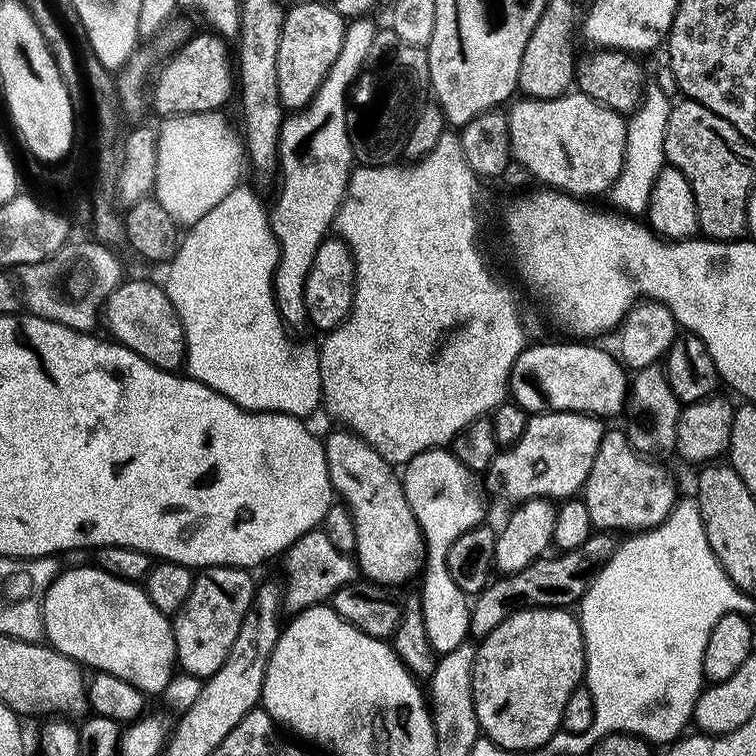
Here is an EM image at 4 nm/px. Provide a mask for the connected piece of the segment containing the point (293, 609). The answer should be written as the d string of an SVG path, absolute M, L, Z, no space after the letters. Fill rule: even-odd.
M313 530L302 534L283 553L284 572L288 575L288 585L283 585L283 607L289 613L303 612L315 604L331 601L332 596L342 586L353 583L358 576L358 565L351 555L340 552L340 548L324 533L324 530Z

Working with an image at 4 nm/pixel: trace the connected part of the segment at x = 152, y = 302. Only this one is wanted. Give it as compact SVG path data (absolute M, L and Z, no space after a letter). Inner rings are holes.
M121 281L103 302L102 322L117 343L146 358L152 365L168 371L177 371L183 365L185 338L181 319L163 285L158 282Z

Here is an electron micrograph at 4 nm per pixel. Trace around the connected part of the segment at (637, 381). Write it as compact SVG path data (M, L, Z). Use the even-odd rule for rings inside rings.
M660 364L635 369L630 376L628 401L624 403L622 413L622 430L628 435L633 450L649 458L664 458L660 456L667 452L675 453L681 407L680 400L674 398L674 390L670 390L670 382Z

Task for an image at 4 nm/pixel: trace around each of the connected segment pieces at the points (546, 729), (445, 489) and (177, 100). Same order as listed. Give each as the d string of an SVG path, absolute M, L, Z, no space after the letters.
M523 608L520 612L510 614L510 618L506 618L506 622L502 622L502 626L498 626L498 630L494 630L479 641L472 670L473 706L476 711L479 731L498 746L502 746L506 750L514 750L517 754L524 754L524 752L532 754L537 748L544 747L550 737L561 731L562 706L566 706L566 698L570 698L570 694L575 688L581 687L585 669L584 635L580 629L579 619L573 613L571 616L570 613L568 608Z
M447 447L431 448L422 454L418 454L414 458L410 458L408 464L403 465L402 468L402 483L404 486L404 493L406 494L406 502L410 502L410 510L414 514L414 518L418 522L420 532L424 535L424 554L425 562L422 569L422 577L424 581L421 582L420 588L424 592L429 592L432 595L432 608L436 611L436 624L434 620L434 648L437 653L443 654L454 650L458 645L469 639L470 633L468 627L470 626L470 618L468 617L470 611L470 600L464 591L458 586L458 582L454 582L454 578L450 578L450 570L446 566L446 554L450 554L450 546L454 546L454 538L458 538L461 534L466 534L466 530L470 530L474 526L485 523L486 516L484 516L484 496L480 493L480 488L476 485L477 477L466 467L462 466L462 462L458 462L458 458Z
M200 30L197 36L192 36L183 41L175 49L177 51L161 66L155 69L150 80L150 100L152 96L152 108L160 115L160 118L181 116L182 114L194 114L195 112L215 112L222 108L222 104L228 100L228 95L234 92L234 60L230 55L229 41L216 35L215 32Z

